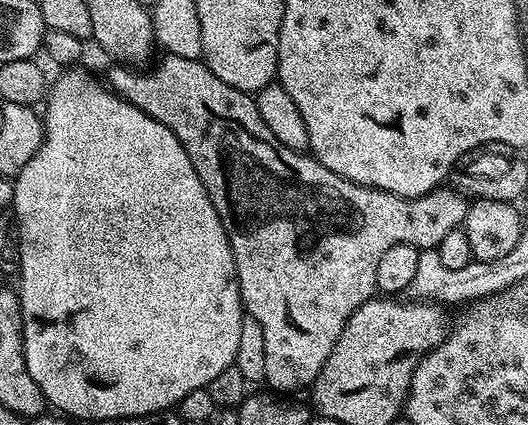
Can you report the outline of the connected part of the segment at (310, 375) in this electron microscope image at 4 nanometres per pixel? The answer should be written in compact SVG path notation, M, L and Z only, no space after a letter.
M167 52L162 57L153 69L129 67L123 63L113 64L111 66L113 69L109 71L108 77L106 76L106 84L112 92L117 93L122 99L134 103L134 107L138 107L146 115L150 115L150 119L158 119L158 123L162 123L162 127L170 127L170 131L174 131L178 143L182 143L182 147L186 147L186 155L190 155L190 163L194 163L194 171L198 171L198 179L202 179L202 187L206 187L206 191L210 195L210 203L214 203L214 207L218 211L218 219L222 219L226 239L230 239L230 251L234 255L236 274L240 284L240 301L244 305L244 312L247 316L254 318L262 327L262 347L266 351L264 381L267 388L281 395L295 394L295 389L307 390L316 381L318 371L322 371L322 367L326 363L334 343L338 343L338 335L342 335L350 315L354 315L354 311L358 311L358 307L362 307L362 303L372 300L377 292L376 272L382 255L386 255L386 251L390 251L390 247L398 247L399 245L412 245L419 250L435 249L438 243L442 243L442 238L445 235L450 235L450 231L463 226L468 214L469 198L464 198L458 190L448 189L449 187L433 189L425 197L399 197L381 189L371 189L350 183L346 179L334 175L334 171L322 167L322 163L318 163L316 158L307 152L286 147L286 143L278 143L278 139L274 139L274 135L270 132L270 127L266 127L266 123L262 123L262 115L258 115L255 96L230 87L230 83L222 83L222 79L218 79L218 75L214 75L214 71L210 71L203 60L186 59Z

